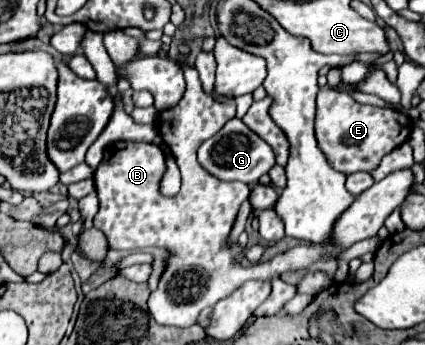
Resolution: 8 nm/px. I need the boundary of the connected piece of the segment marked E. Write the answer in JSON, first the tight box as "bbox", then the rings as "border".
{"bbox":[316,89,408,173],"border":[[[320,89],[318,93],[316,139],[332,167],[336,167],[342,173],[374,171],[386,153],[390,153],[408,139],[408,123],[408,117],[400,111],[362,105],[354,101],[348,93],[338,93],[332,89]]]}

